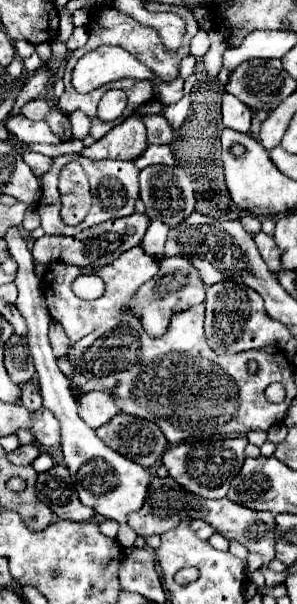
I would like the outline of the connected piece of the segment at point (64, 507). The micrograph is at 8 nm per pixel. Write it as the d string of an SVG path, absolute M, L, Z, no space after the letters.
M52 466L50 470L38 474L36 482L38 500L44 502L58 518L82 522L94 516L94 510L86 508L74 490L70 472L66 466Z

